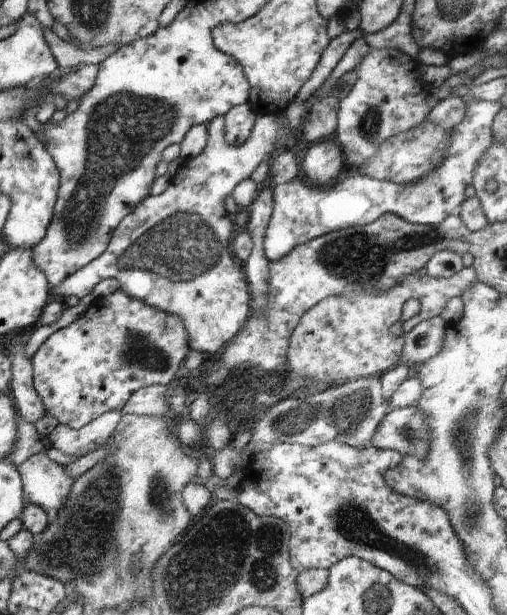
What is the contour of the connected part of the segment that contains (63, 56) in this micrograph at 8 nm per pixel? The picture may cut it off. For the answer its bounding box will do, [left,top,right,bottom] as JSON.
[43,27,119,72]

